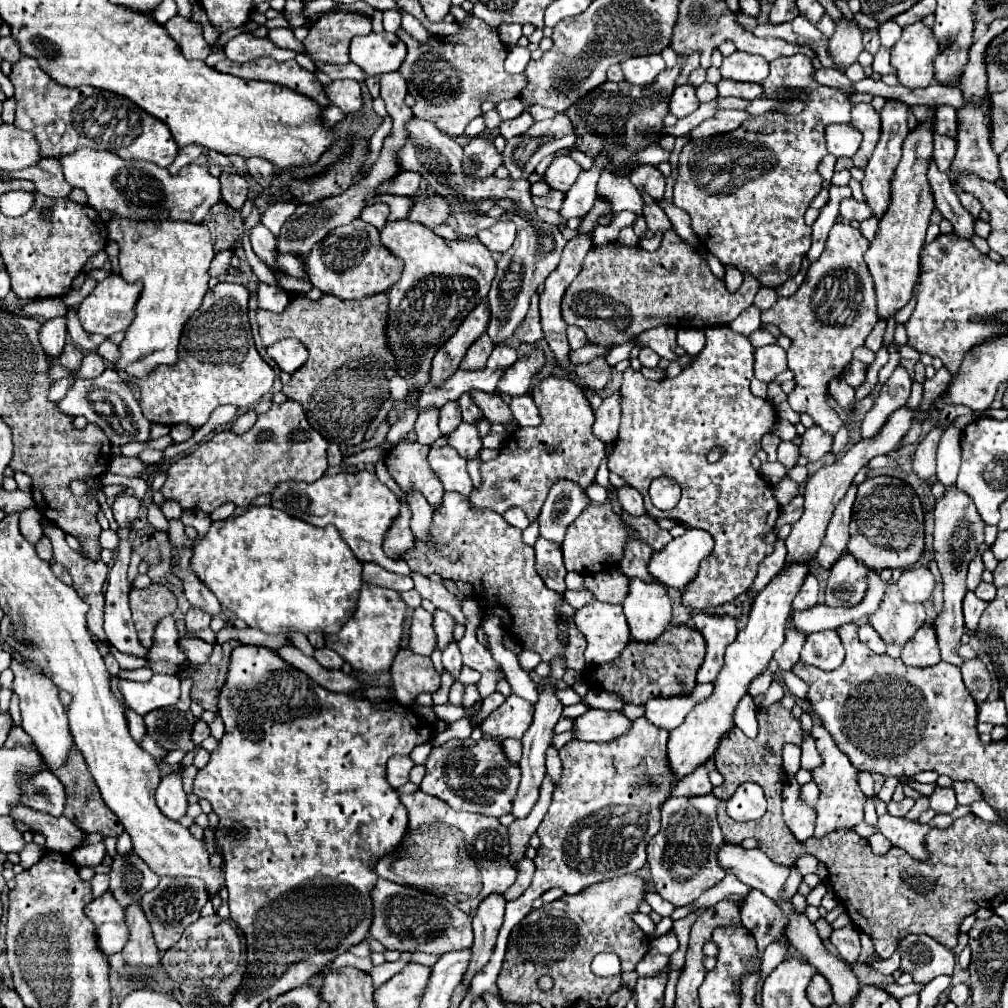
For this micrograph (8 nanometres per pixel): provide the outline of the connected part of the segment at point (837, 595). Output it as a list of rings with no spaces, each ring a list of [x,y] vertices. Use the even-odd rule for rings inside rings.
[[[840,556],[828,574],[824,602],[828,606],[854,606],[866,592],[866,568],[854,556]]]

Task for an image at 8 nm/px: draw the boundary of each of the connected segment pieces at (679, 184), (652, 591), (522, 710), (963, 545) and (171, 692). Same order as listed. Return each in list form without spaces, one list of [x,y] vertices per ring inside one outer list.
[[[806,54],[780,56],[770,62],[770,74],[762,82],[766,98],[792,98],[790,94],[778,94],[778,88],[810,88],[808,94],[800,94],[806,102],[806,110],[798,116],[786,114],[766,114],[762,118],[752,118],[742,128],[712,136],[710,146],[704,142],[698,146],[698,140],[690,140],[680,154],[680,170],[674,184],[674,204],[686,210],[692,218],[692,228],[698,238],[706,244],[706,248],[722,262],[732,264],[738,270],[748,270],[758,276],[764,286],[778,286],[788,280],[788,266],[792,266],[792,274],[800,270],[802,256],[808,252],[812,244],[812,230],[804,224],[804,212],[810,206],[812,198],[822,190],[822,178],[816,170],[820,160],[828,154],[824,128],[826,124],[844,124],[850,122],[848,96],[836,88],[820,86],[810,76],[814,72],[812,62]]]
[[[630,580],[630,592],[622,602],[630,634],[638,642],[656,640],[672,620],[672,604],[666,586]]]
[[[508,696],[506,702],[490,712],[480,724],[480,730],[488,738],[514,738],[522,740],[534,718],[534,706],[518,696]]]
[[[956,486],[946,488],[944,496],[936,500],[934,506],[934,560],[940,568],[944,580],[944,612],[936,618],[936,636],[942,652],[942,660],[960,666],[964,660],[956,654],[960,636],[964,634],[964,616],[962,616],[962,596],[966,594],[966,570],[970,560],[978,554],[978,546],[984,542],[984,520],[978,514],[974,500]]]
[[[154,674],[150,682],[132,682],[118,678],[118,688],[126,704],[140,716],[154,708],[174,706],[180,698],[180,680],[168,674]]]

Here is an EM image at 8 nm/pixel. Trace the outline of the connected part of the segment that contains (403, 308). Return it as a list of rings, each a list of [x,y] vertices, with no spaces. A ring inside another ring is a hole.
[[[394,220],[380,230],[382,244],[404,260],[402,278],[388,290],[390,296],[390,316],[388,316],[388,342],[394,356],[400,360],[398,374],[408,380],[412,390],[426,390],[430,362],[436,350],[456,332],[460,322],[488,296],[490,284],[496,276],[496,262],[490,256],[490,250],[480,240],[444,240],[436,236],[424,224],[412,220]]]

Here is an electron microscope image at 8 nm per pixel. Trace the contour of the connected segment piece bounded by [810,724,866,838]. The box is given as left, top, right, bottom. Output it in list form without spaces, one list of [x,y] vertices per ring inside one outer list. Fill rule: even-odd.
[[[814,724],[812,736],[816,740],[816,750],[822,756],[822,766],[810,770],[812,772],[812,780],[818,784],[820,788],[820,802],[816,806],[818,818],[816,818],[816,828],[814,828],[814,838],[822,838],[830,832],[840,832],[840,830],[850,830],[854,824],[862,822],[864,818],[864,804],[866,804],[866,796],[860,790],[858,784],[858,772],[852,762],[838,750],[838,746],[834,744],[834,740],[830,740],[830,734],[820,726]]]

